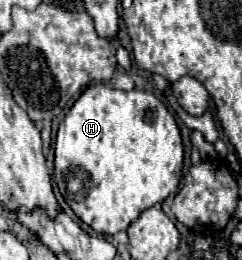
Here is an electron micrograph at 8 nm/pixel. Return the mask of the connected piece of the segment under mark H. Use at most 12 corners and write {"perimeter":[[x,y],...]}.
{"perimeter":[[88,86],[54,178],[104,236],[178,192],[180,130],[150,92]]}

